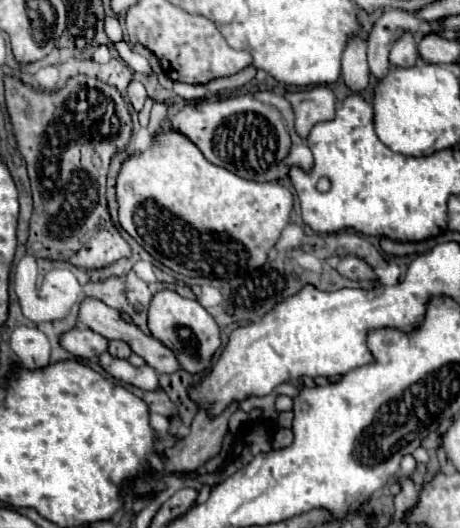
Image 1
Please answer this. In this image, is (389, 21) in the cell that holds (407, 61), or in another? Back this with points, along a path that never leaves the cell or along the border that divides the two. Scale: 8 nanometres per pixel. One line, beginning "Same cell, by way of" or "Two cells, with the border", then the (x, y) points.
Two cells, with the border (392, 66), (389, 61), (389, 55), (395, 41), (403, 33), (414, 33)

